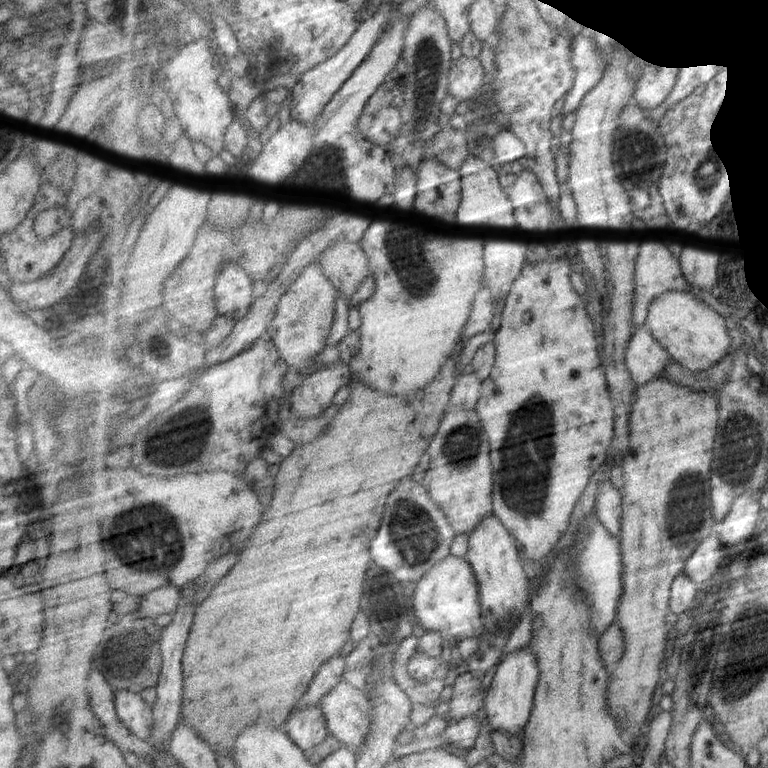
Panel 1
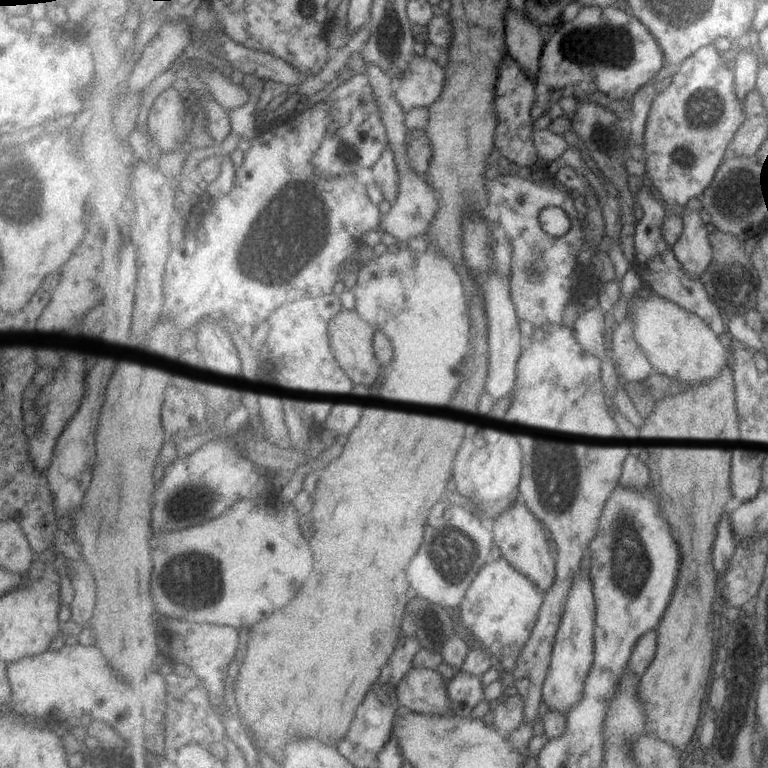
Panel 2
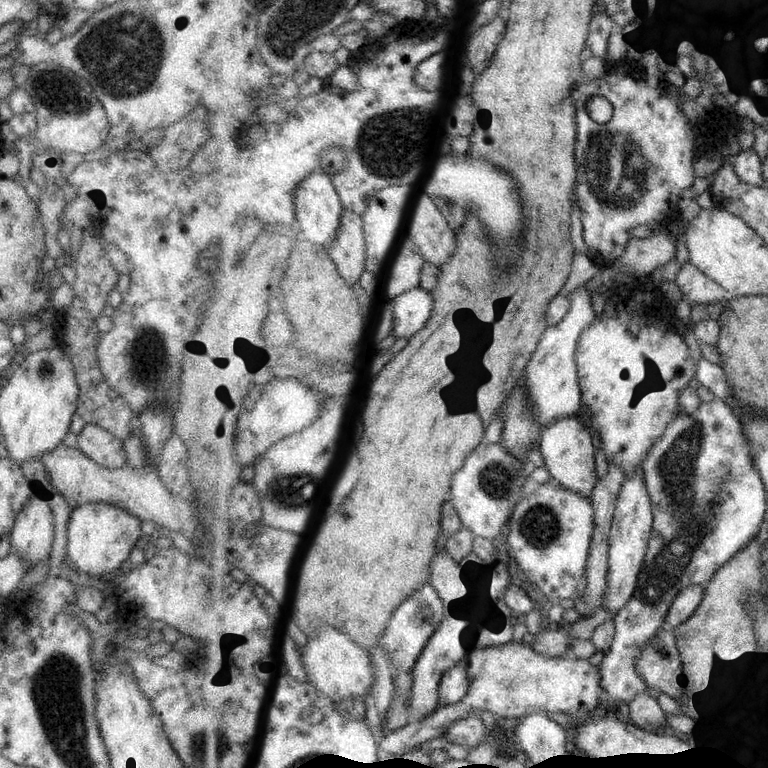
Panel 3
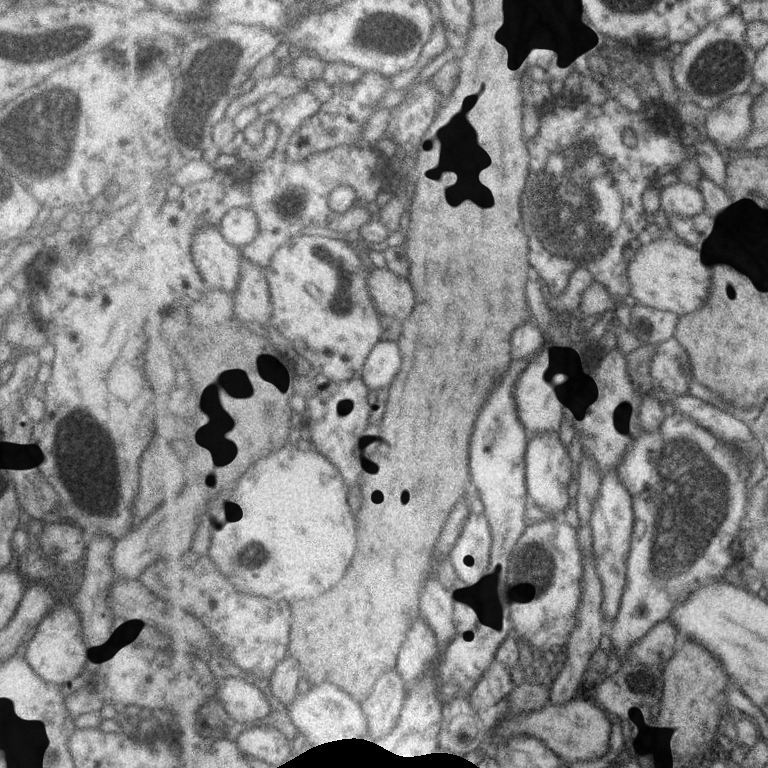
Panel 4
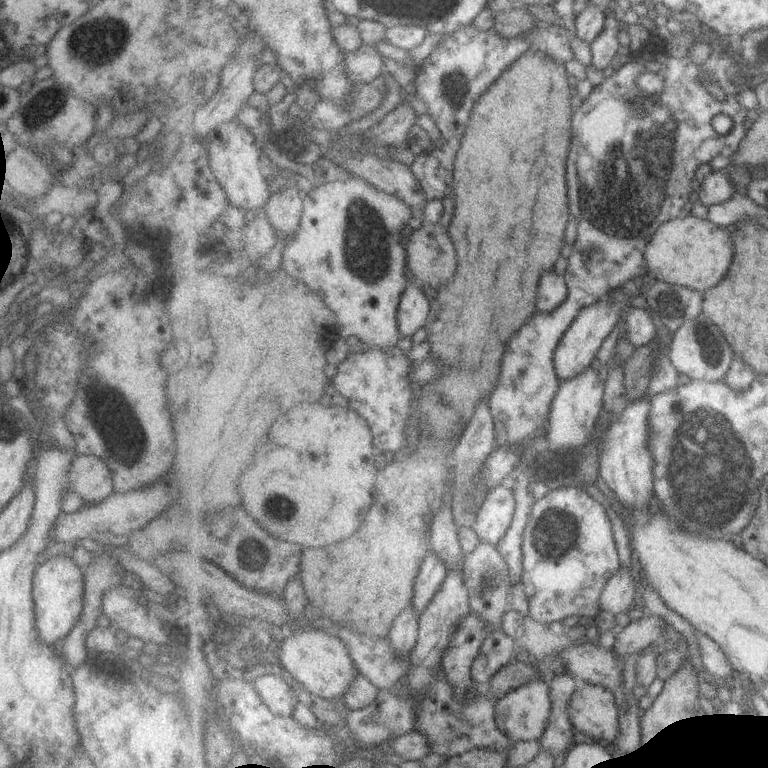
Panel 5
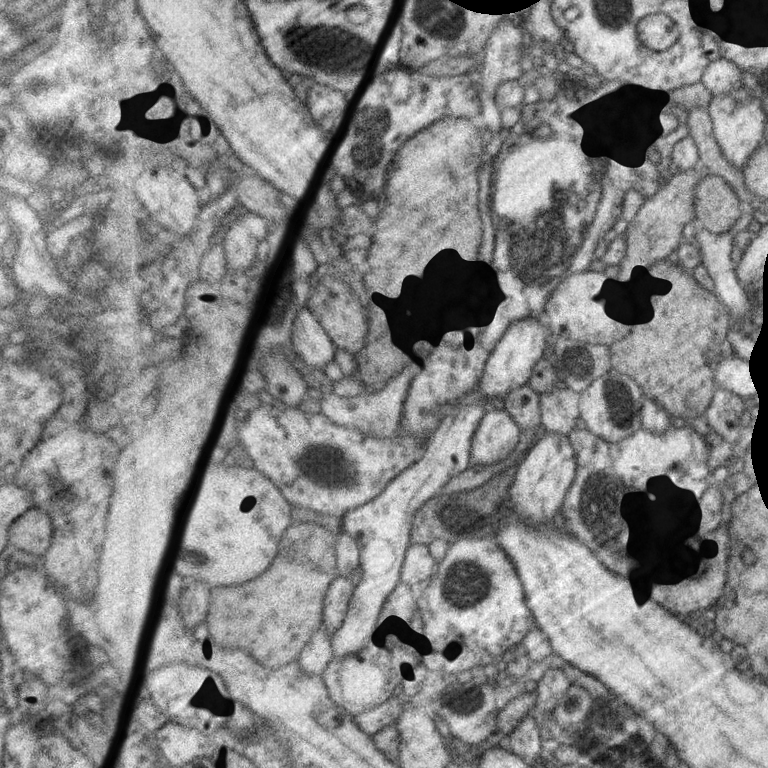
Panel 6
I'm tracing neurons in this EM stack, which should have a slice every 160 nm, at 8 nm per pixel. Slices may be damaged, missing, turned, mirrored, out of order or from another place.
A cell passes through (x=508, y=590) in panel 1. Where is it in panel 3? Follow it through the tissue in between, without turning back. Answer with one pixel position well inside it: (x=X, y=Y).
(x=569, y=449)

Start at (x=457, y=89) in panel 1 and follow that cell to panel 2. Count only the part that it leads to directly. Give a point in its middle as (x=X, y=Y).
(x=424, y=82)

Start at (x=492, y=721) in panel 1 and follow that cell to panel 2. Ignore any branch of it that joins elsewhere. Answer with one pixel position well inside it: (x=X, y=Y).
(x=574, y=655)

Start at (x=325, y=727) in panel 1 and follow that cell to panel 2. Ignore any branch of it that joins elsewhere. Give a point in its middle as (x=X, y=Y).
(x=374, y=724)

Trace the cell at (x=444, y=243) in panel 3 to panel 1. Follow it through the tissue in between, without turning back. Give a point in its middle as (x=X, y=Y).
(x=347, y=265)

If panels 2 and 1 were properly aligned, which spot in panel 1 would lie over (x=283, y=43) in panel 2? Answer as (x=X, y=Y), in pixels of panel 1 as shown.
(x=310, y=17)

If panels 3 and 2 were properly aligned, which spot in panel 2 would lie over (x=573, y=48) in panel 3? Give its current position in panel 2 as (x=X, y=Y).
(x=487, y=143)

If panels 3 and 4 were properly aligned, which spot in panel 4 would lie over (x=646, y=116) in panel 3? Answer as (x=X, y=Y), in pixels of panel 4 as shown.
(x=588, y=152)

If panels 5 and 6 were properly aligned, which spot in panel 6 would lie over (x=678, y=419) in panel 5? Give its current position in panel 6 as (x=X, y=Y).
(x=592, y=478)

